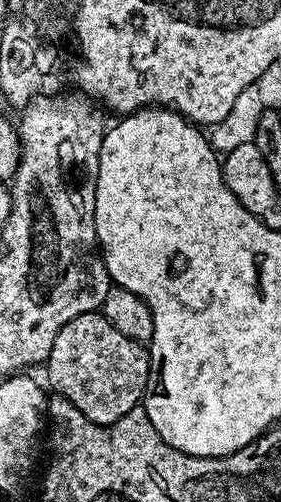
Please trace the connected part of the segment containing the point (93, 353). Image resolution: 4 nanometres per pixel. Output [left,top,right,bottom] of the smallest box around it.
[45,312,151,426]

